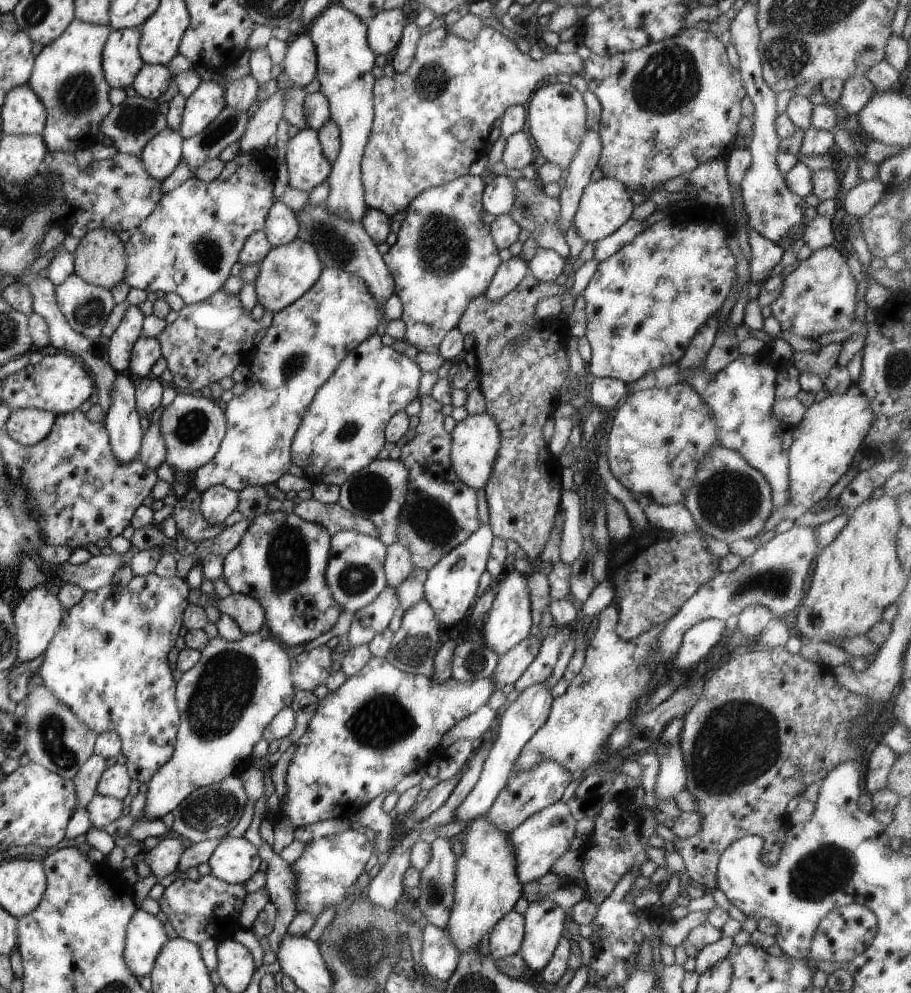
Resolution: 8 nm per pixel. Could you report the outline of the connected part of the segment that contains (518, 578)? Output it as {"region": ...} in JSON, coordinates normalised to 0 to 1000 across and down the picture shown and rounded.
{"region":[[[559,571],[551,584],[547,586],[547,596],[536,614],[536,624],[530,628],[531,632],[528,637],[530,647],[540,657],[544,657],[550,662],[581,640],[584,628],[582,594],[577,588],[577,577],[566,576],[563,571]]]}

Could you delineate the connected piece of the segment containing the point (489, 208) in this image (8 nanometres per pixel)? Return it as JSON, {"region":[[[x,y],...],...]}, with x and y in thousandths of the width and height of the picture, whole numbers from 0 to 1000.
{"region":[[[557,175],[541,179],[540,183],[532,187],[529,194],[531,211],[536,216],[542,216],[542,218],[558,216],[566,202],[564,183]]]}

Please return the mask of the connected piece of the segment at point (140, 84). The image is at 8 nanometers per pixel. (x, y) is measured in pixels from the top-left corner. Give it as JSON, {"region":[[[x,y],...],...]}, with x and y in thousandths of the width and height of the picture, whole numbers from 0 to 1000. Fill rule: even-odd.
{"region":[[[158,63],[145,87],[151,96],[162,101],[171,102],[184,91],[189,79],[189,74],[183,66]]]}

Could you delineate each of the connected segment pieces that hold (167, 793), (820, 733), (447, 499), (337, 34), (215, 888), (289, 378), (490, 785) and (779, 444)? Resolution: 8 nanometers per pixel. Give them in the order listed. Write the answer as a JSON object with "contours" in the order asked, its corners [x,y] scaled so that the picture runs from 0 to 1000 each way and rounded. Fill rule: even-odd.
{"contours":[[[[285,635],[269,638],[263,647],[250,647],[241,639],[229,645],[217,667],[194,687],[198,727],[191,757],[162,787],[157,824],[133,822],[112,836],[123,844],[136,844],[149,828],[178,825],[216,794],[272,773],[277,753],[289,743],[290,733],[323,704],[317,655],[299,639],[288,642]]],[[[853,651],[842,654],[828,654],[814,661],[806,663],[796,663],[788,673],[782,679],[782,682],[773,695],[771,701],[766,703],[766,707],[757,713],[751,720],[751,729],[745,738],[746,753],[751,759],[751,767],[753,767],[753,796],[760,800],[761,804],[765,806],[764,818],[771,824],[771,834],[766,836],[766,840],[762,840],[760,844],[745,845],[739,854],[751,866],[761,890],[772,894],[776,898],[784,898],[788,894],[788,867],[793,862],[793,858],[808,846],[812,846],[818,842],[832,841],[839,845],[838,864],[836,868],[841,872],[847,872],[854,868],[856,864],[856,857],[861,848],[863,848],[862,838],[867,834],[868,823],[863,820],[863,812],[865,808],[874,802],[879,802],[885,798],[885,795],[894,788],[902,788],[920,769],[924,767],[933,767],[936,763],[942,763],[942,751],[936,749],[933,745],[933,735],[940,727],[940,723],[951,715],[951,707],[953,703],[948,699],[942,699],[931,696],[925,690],[918,686],[915,676],[906,673],[902,670],[889,667],[880,663],[877,659],[867,658],[862,651]]],[[[473,397],[470,399],[460,399],[462,403],[462,414],[460,415],[460,427],[457,430],[457,439],[440,451],[441,467],[448,471],[450,485],[448,486],[448,499],[446,499],[446,508],[441,512],[441,526],[437,526],[435,532],[436,539],[434,542],[437,547],[447,550],[452,558],[452,566],[456,572],[471,575],[487,558],[492,558],[494,554],[498,554],[501,550],[507,548],[512,542],[516,542],[525,532],[527,525],[525,524],[525,503],[524,493],[509,487],[496,469],[495,451],[496,436],[490,435],[486,423],[488,419],[485,413],[485,407],[476,403]]],[[[373,3],[360,5],[339,24],[336,32],[347,48],[350,92],[360,99],[362,119],[373,131],[373,153],[359,179],[362,197],[357,201],[358,211],[373,220],[382,220],[384,224],[396,224],[405,210],[400,203],[396,163],[411,121],[408,90],[413,79],[408,70],[413,54],[404,44],[402,21],[375,8]]],[[[228,880],[220,882],[216,887],[210,887],[206,883],[194,884],[180,895],[172,908],[194,942],[220,953],[226,945],[235,945],[239,949],[255,945],[270,901],[270,892],[267,889],[252,890]]],[[[358,270],[349,284],[340,289],[327,302],[314,310],[300,315],[297,327],[292,337],[281,348],[280,362],[273,367],[276,376],[270,383],[270,393],[249,405],[248,437],[241,446],[237,459],[214,473],[213,488],[223,496],[233,488],[246,488],[262,496],[274,488],[301,487],[321,469],[321,445],[323,437],[336,417],[337,410],[347,396],[364,379],[375,362],[398,342],[413,335],[417,326],[415,304],[406,296],[406,290],[391,276],[382,276],[374,270]]],[[[599,686],[585,689],[572,696],[571,701],[551,719],[549,730],[544,737],[544,745],[541,747],[539,756],[533,762],[527,783],[523,792],[518,794],[518,798],[509,804],[507,812],[501,814],[501,826],[507,831],[518,828],[523,822],[532,822],[540,814],[544,803],[551,798],[558,784],[562,782],[562,775],[566,771],[566,763],[571,761],[573,753],[586,741],[591,733],[602,725],[607,706],[605,695],[606,693],[603,692]]],[[[836,350],[830,356],[812,356],[778,383],[772,374],[761,380],[761,390],[784,417],[790,446],[809,453],[823,469],[841,479],[847,492],[847,514],[867,506],[866,453],[872,437],[870,429],[847,419],[855,373],[856,368],[847,367],[843,351]]]]}

